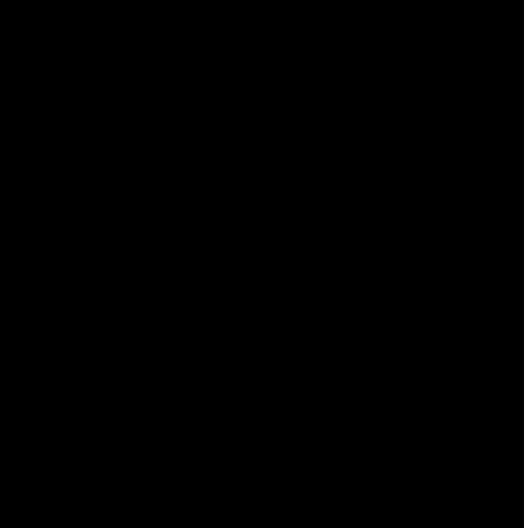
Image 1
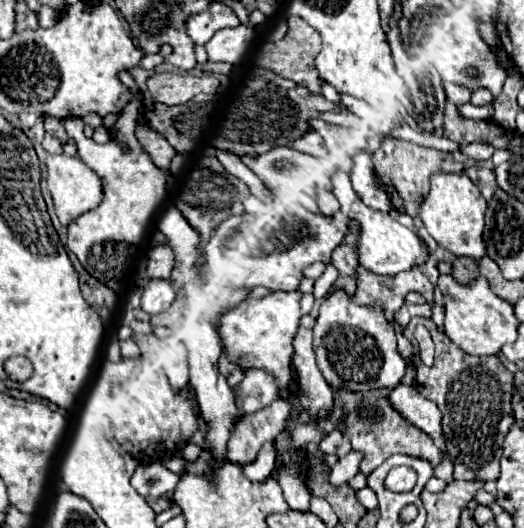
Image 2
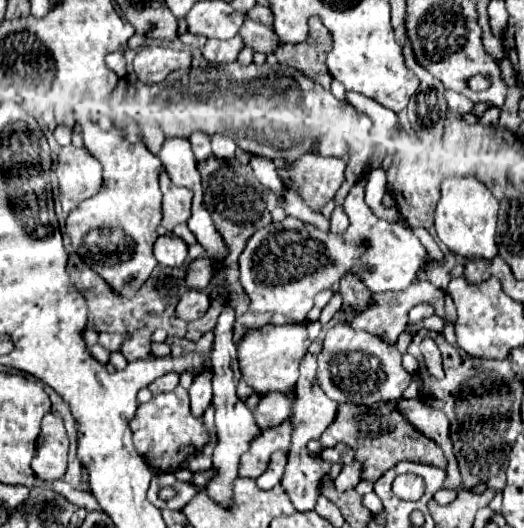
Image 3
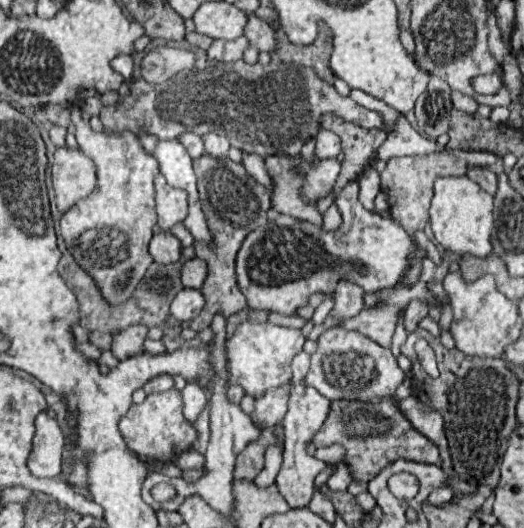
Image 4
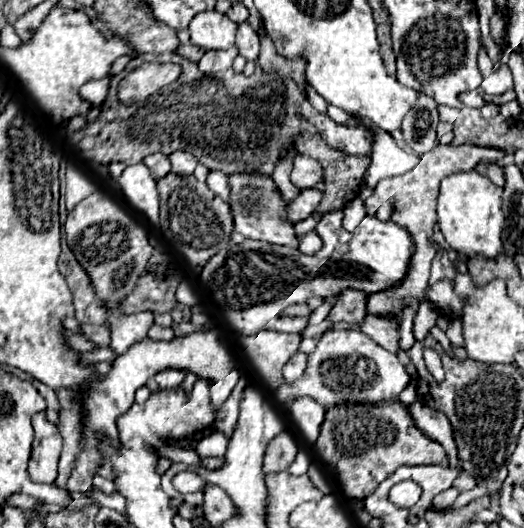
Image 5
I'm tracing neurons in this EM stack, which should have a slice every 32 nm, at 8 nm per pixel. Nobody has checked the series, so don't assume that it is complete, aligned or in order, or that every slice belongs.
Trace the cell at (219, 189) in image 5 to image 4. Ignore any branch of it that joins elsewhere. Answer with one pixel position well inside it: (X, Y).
(257, 166)

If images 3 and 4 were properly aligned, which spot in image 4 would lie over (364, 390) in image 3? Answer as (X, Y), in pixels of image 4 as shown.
(358, 389)

